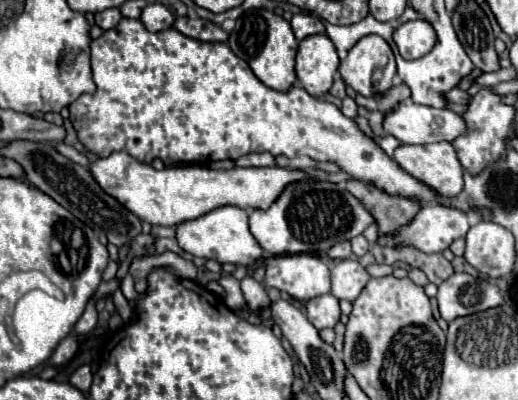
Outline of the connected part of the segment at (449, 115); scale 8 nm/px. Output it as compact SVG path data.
M410 100L400 102L396 108L392 108L384 120L382 120L382 128L386 134L398 138L402 144L430 144L430 142L454 142L458 136L464 136L468 132L468 126L464 122L464 118L448 108L436 110L432 106L424 106L424 104L414 104Z

